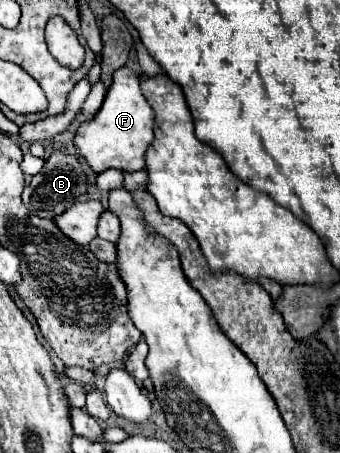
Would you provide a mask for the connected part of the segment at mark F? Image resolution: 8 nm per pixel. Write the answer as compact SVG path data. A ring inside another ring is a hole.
M122 66L112 76L112 86L106 92L102 108L96 112L94 118L80 124L74 136L74 146L88 162L90 170L96 174L110 168L116 168L120 172L136 172L144 168L144 152L154 138L152 126L154 112L142 96L140 80L130 68Z

